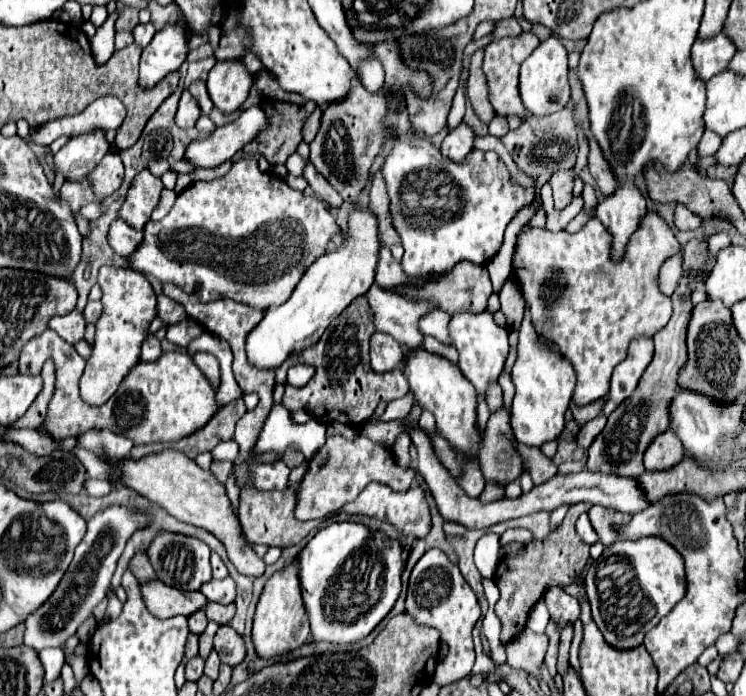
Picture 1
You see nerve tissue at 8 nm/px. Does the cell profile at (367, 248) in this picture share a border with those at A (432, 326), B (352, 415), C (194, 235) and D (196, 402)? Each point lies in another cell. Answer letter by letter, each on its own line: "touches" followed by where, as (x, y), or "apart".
A: apart
B: touches (321, 334)
C: touches (297, 284)
D: apart

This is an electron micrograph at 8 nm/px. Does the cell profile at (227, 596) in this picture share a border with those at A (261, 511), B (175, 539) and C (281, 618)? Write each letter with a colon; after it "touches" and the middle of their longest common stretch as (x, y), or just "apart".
A: apart
B: touches (204, 583)
C: apart

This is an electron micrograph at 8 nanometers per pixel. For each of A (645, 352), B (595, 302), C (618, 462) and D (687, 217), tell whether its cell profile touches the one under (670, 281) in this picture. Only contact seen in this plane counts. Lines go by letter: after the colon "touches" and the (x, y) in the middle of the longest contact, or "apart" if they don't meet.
A: apart
B: touches (658, 275)
C: touches (682, 274)
D: apart

